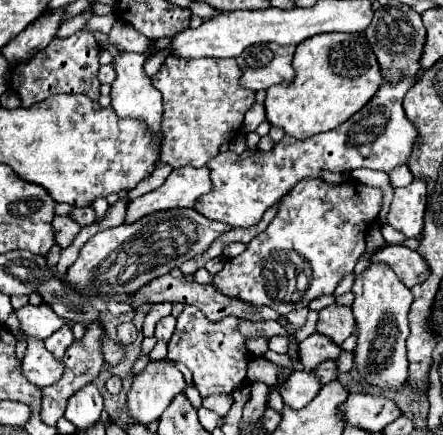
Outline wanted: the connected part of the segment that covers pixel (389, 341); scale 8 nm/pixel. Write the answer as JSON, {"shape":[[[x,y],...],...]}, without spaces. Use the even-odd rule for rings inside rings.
{"shape":[[[383,262],[371,264],[363,270],[351,288],[355,294],[353,316],[357,322],[357,348],[355,348],[355,364],[361,372],[365,384],[373,384],[379,388],[401,388],[407,380],[407,348],[405,340],[409,336],[409,306],[413,296],[409,288],[397,278],[397,274]]]}

